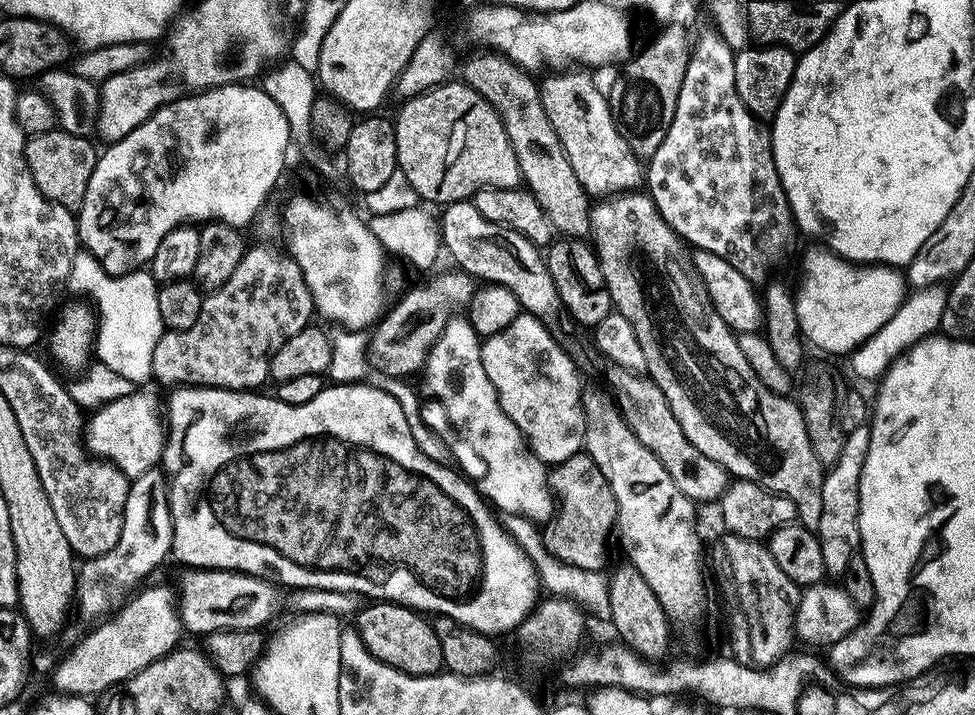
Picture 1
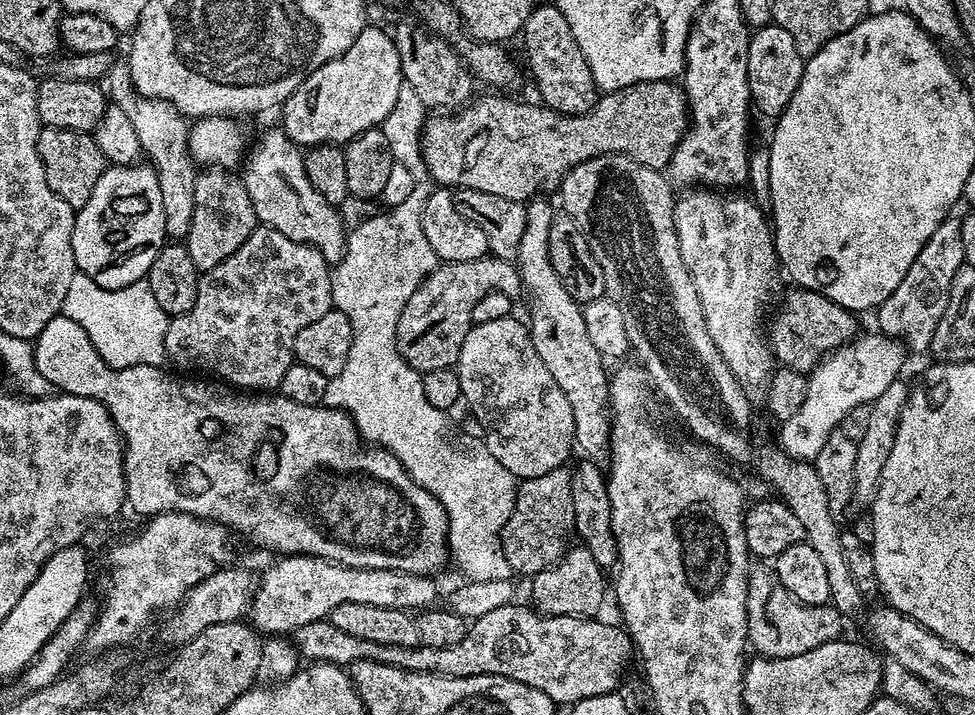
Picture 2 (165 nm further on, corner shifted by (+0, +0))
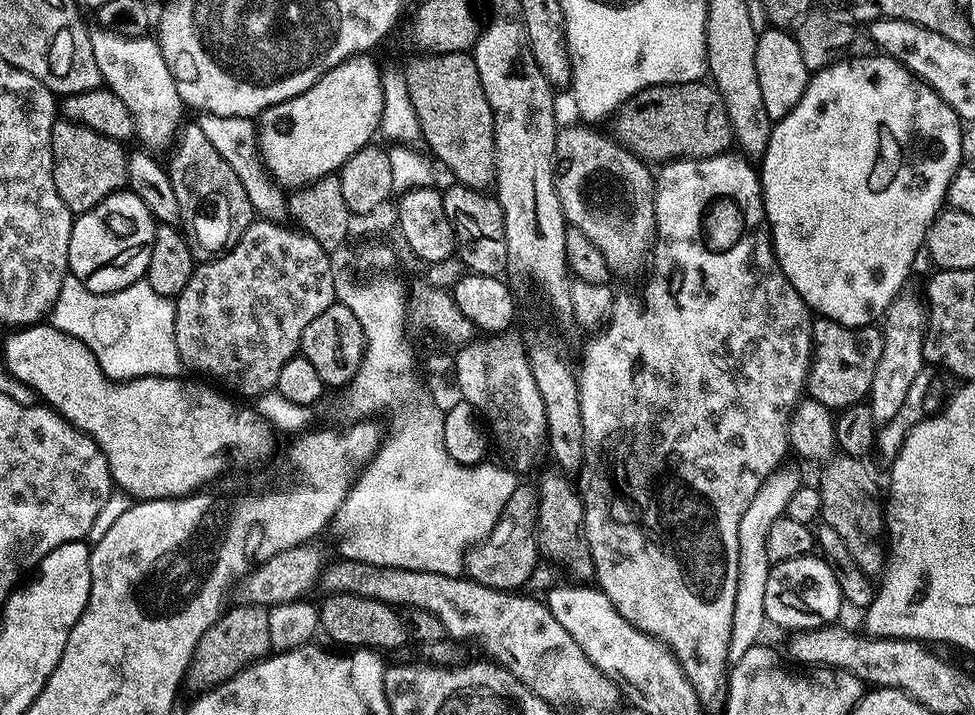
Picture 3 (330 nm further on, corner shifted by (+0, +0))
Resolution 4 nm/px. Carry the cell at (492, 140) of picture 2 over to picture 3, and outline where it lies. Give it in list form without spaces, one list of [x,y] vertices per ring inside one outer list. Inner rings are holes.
[[[708,82],[647,88],[622,105],[615,120],[619,143],[645,162],[723,156],[734,144],[726,102],[722,93]]]

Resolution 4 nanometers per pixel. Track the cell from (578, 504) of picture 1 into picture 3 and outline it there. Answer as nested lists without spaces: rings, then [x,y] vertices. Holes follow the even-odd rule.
[[[521,483],[510,494],[506,506],[502,506],[502,514],[490,530],[490,534],[482,543],[474,544],[464,553],[464,572],[467,579],[497,588],[503,592],[520,590],[532,576],[538,561],[536,546],[536,519],[538,518],[538,502],[536,489],[530,483]]]

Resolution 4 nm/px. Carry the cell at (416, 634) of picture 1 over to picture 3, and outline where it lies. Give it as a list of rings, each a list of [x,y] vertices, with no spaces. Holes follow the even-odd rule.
[[[332,592],[324,601],[319,601],[320,628],[336,644],[349,644],[347,647],[352,650],[381,650],[392,652],[403,644],[409,643],[406,634],[406,626],[402,626],[402,618],[399,611],[391,604],[383,604],[374,598],[362,598],[355,596],[353,592]]]

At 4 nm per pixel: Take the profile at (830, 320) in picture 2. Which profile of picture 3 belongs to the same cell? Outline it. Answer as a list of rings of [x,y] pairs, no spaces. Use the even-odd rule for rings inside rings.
[[[820,318],[812,325],[812,338],[814,353],[806,385],[807,395],[833,410],[843,410],[861,403],[867,397],[874,382],[874,372],[878,370],[878,362],[882,358],[883,331],[876,326],[851,328]]]

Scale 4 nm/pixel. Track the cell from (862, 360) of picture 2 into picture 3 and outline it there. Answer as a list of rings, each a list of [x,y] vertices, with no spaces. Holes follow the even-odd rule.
[[[796,472],[773,474],[764,481],[758,494],[742,514],[742,522],[738,522],[738,590],[734,590],[734,622],[730,626],[728,646],[729,665],[738,662],[746,650],[757,647],[760,635],[766,629],[766,578],[772,569],[770,558],[766,554],[766,537],[770,534],[770,526],[788,511],[788,503],[802,483],[802,477]]]

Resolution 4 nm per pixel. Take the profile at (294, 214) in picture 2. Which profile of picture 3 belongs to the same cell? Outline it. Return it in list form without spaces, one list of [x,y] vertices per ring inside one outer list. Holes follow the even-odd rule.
[[[203,113],[198,120],[202,134],[214,145],[214,150],[226,158],[230,170],[238,174],[238,182],[242,182],[246,195],[253,204],[257,217],[280,222],[288,216],[288,202],[285,191],[273,182],[260,158],[260,145],[256,143],[256,124],[247,116],[219,116]]]

